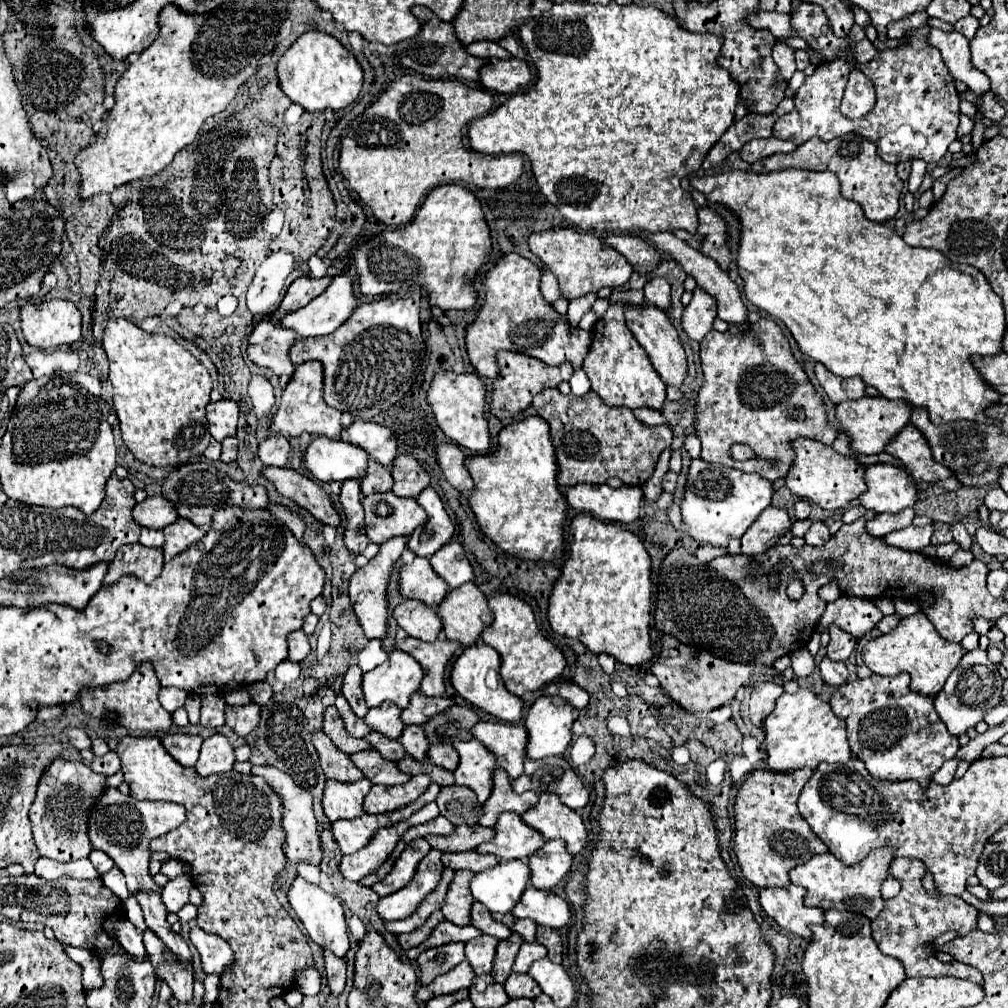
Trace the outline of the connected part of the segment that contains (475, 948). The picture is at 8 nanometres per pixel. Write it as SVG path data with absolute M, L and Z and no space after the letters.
M479 935L479 939L471 939L471 943L465 945L465 957L475 975L483 975L483 973L491 971L497 943L499 943L499 939L491 937L491 935Z

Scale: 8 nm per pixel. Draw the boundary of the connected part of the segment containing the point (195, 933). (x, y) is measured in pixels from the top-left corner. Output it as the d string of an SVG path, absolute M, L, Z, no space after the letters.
M199 927L191 929L189 939L191 939L191 943L195 945L195 949L201 955L201 965L203 965L205 975L221 977L223 971L231 965L231 959L233 959L233 951L227 945L227 941L221 939L219 935L205 933Z

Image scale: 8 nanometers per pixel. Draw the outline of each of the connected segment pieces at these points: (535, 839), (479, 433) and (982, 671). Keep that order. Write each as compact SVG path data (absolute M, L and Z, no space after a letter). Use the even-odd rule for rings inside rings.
M503 813L499 815L499 823L493 827L495 837L487 843L481 843L475 851L493 853L499 859L527 859L533 851L543 847L545 839L527 827L519 815Z
M437 371L427 391L427 403L445 437L449 437L459 447L469 449L471 453L489 451L491 443L489 443L487 419L485 419L485 385L475 373L457 375L453 371Z
M973 649L967 651L963 655L963 661L959 661L959 665L953 669L953 673L949 675L945 687L937 693L935 697L935 711L939 713L939 717L943 719L943 723L947 725L951 735L963 735L967 733L967 729L975 727L987 709L997 707L1001 701L1001 687L1003 687L1003 677L997 673L995 665L987 659L987 651L983 649Z

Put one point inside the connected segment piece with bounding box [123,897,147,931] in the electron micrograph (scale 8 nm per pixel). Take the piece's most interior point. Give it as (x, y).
(132, 910)

